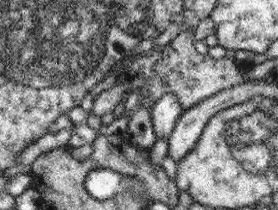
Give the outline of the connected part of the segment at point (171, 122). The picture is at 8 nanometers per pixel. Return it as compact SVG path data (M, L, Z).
M164 93L151 110L151 121L156 138L168 140L183 111L174 93Z

